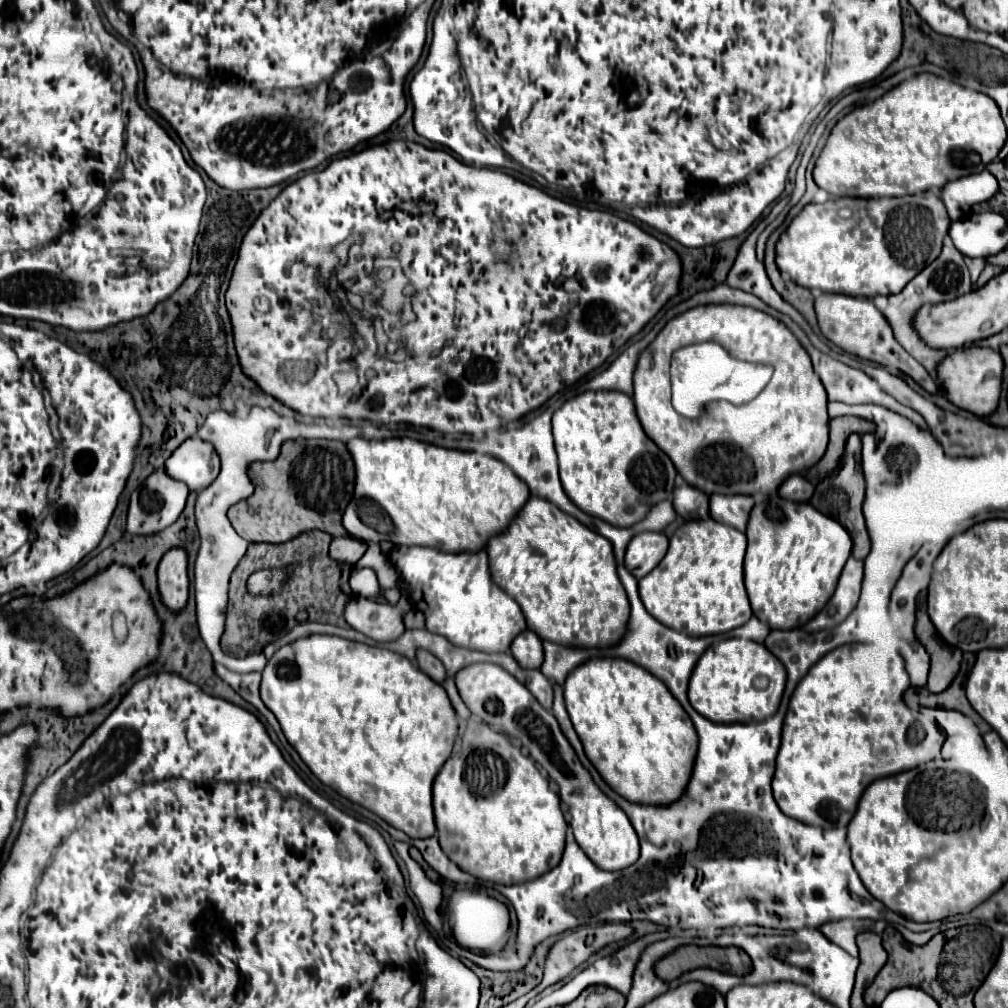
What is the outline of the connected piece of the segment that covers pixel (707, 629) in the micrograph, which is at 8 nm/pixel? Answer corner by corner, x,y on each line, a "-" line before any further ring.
717,520
685,522
669,540
665,558
639,580
639,594
647,612
661,624
689,636
723,634
743,626
753,616
743,586
745,548
747,536
717,524

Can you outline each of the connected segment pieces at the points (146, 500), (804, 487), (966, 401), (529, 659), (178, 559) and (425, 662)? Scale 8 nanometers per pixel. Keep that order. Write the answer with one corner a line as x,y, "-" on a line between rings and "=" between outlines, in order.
159,468
131,494
131,504
129,504
129,514
127,514
127,532
137,534
137,536
151,536
153,532
165,530
183,512
187,496
189,496
187,486
169,478
165,470
=
793,474
785,480
785,484
781,484
779,496
785,496
793,502
807,502
813,496
813,484
807,482
801,474
=
975,346
961,348
949,354
939,364
939,380
947,392
949,402
981,418
997,410
999,396
1001,396
1001,384
1003,384
1001,378
1003,378
1003,358
997,350
991,350
991,348
975,348
=
523,630
511,644
511,654
523,668
539,668
543,664
541,638
533,630
=
181,548
169,550
159,564
157,578
159,578
161,602
173,614
179,614
187,604
187,590
189,590
185,550
181,550
=
419,650
419,652
417,652
417,662
419,662
419,668
421,668
427,676
431,676
435,682
443,682
443,680
447,678
445,666
443,666
441,660
437,660
433,654

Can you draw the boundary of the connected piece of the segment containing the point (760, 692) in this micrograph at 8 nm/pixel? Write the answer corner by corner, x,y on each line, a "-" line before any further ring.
727,638
711,644
689,680
689,702
713,722
759,722
773,716
785,688
783,664
759,642

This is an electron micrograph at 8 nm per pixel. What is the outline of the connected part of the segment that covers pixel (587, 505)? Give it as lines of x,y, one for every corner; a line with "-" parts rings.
599,390
567,400
553,414
553,438
563,490
583,512
623,528
643,520
657,502
671,498
677,470
643,432
629,394

